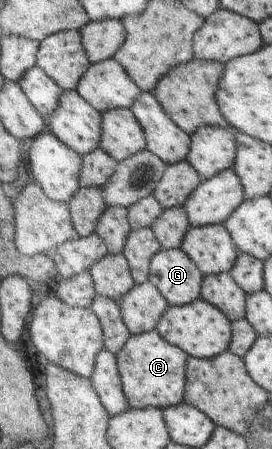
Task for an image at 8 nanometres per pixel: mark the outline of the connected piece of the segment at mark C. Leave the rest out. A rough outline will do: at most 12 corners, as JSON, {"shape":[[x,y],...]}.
{"shape":[[158,329],[118,353],[133,408],[184,404],[190,353]]}

